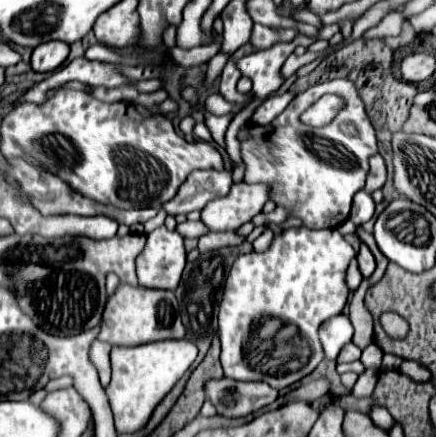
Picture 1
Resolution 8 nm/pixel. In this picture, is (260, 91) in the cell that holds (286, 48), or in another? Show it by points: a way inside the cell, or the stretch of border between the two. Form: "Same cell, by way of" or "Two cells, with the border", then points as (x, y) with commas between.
Same cell, by way of (278, 48), (266, 80)

